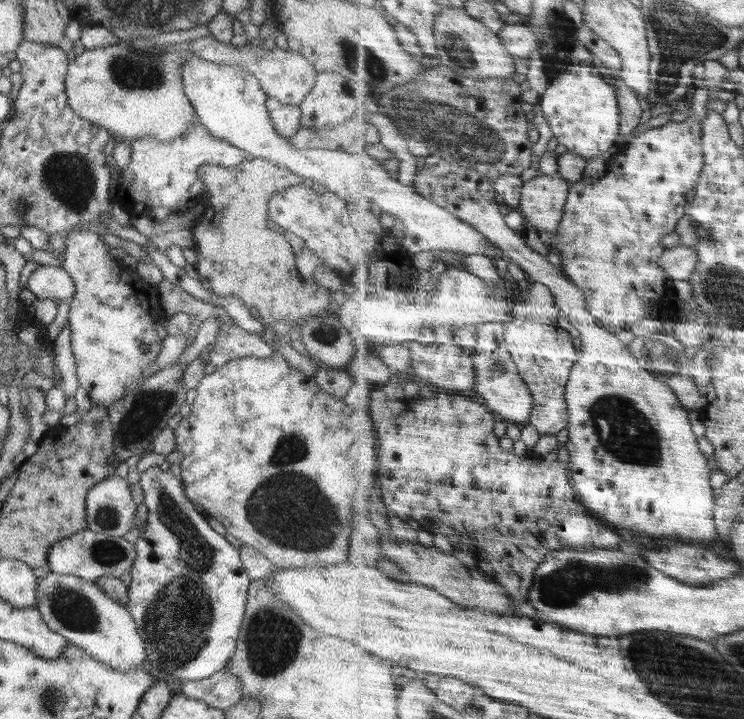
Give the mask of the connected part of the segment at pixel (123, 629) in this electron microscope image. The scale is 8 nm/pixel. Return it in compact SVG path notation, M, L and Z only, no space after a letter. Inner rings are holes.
M52 572L52 574L37 578L36 598L35 607L41 612L48 628L64 636L71 644L83 648L92 658L106 663L120 672L144 667L147 659L145 642L138 634L134 619L130 616L126 606L122 606L110 598L95 582L82 580L74 575Z

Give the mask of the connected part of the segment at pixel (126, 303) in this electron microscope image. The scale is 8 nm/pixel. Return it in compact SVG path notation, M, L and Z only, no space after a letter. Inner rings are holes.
M70 230L66 235L61 267L72 278L76 288L67 322L70 325L70 334L65 341L76 359L79 386L89 394L92 406L103 408L107 412L113 402L119 401L128 391L150 376L145 370L158 360L163 348L163 339L158 335L158 330L159 322L164 317L158 307L156 287L145 283L130 266L124 266L122 262L112 258L109 247L99 234L90 230ZM141 344L150 345L146 354L140 349Z

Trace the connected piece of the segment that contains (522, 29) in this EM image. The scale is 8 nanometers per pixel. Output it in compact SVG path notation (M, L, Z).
M524 22L506 25L499 32L499 37L515 60L534 59L542 46L539 36Z

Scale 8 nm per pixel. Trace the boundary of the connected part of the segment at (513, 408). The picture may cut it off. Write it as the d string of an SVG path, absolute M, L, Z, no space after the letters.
M488 322L477 326L480 331L478 338L478 354L474 354L474 363L477 364L477 386L474 389L476 395L482 396L499 418L517 424L523 424L531 420L535 407L535 398L530 385L522 376L521 369L514 361L513 354L506 349L504 322Z

